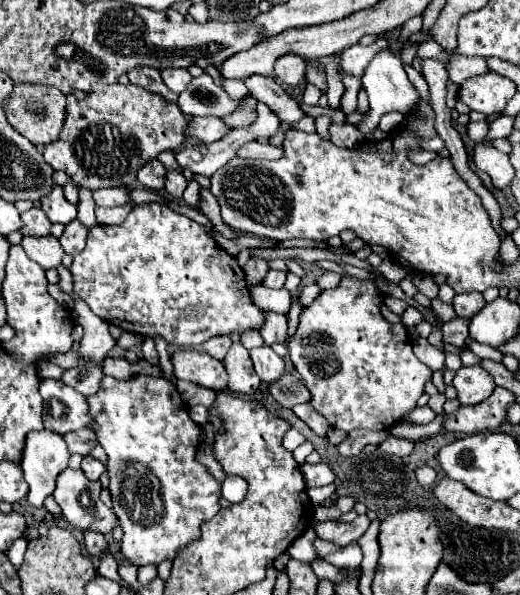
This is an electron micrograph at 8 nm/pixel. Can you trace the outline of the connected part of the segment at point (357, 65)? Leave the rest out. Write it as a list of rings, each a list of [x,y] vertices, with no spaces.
[[[381,35],[375,43],[363,47],[363,45],[353,45],[349,49],[343,51],[341,57],[341,71],[339,73],[349,73],[349,75],[357,75],[361,77],[365,67],[369,65],[369,61],[377,55],[377,51],[389,49],[389,35]]]

